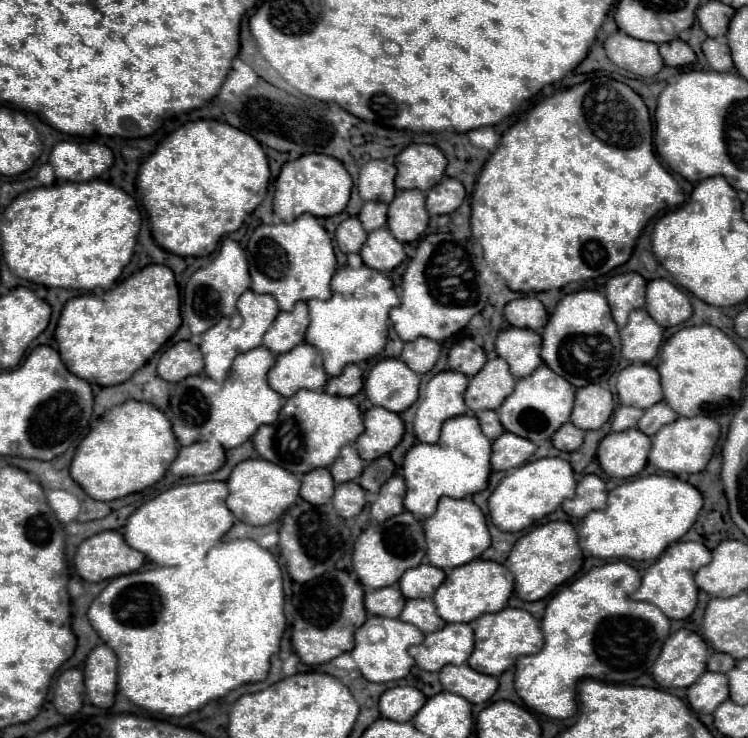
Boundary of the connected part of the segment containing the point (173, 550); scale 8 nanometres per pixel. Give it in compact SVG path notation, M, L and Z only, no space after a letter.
M195 482L169 488L127 518L123 538L131 548L143 552L159 566L181 566L203 558L235 522L235 516L225 504L227 494L225 482Z

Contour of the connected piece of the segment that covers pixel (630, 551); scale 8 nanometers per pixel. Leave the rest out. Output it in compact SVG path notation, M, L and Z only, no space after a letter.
M636 476L607 492L607 508L589 512L579 524L579 546L597 558L629 558L635 561L653 561L659 558L667 546L679 540L697 520L703 506L703 498L695 486L679 480L677 476Z

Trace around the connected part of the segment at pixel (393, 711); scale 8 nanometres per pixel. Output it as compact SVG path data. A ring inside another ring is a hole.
M395 686L381 694L379 710L383 718L395 722L409 722L425 704L425 694L413 686Z

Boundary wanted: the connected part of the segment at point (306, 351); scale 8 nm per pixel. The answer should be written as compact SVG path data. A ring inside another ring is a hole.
M299 344L291 352L277 356L277 362L269 372L269 384L285 398L301 388L321 390L327 384L321 352L311 344Z

